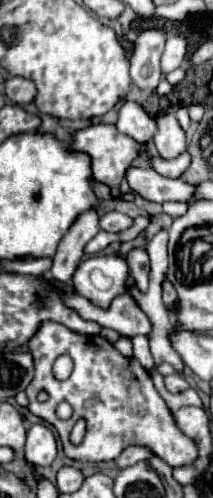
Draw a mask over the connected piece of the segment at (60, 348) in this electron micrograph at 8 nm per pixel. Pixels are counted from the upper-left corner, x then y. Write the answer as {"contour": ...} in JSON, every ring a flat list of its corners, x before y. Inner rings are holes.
{"contour":[[43,322,39,332,29,340,29,350,35,360,35,378,25,390,29,398,29,410,57,428,63,450,69,458,81,462,105,462,115,460,127,446,145,444,171,468,187,466,197,460,195,442,179,432,173,414,157,394,149,372,135,358,121,356,105,338,83,336,65,328,63,324],[61,354,71,356,75,364,67,380,57,380,51,368,55,358],[39,390,49,394,47,402,37,402],[61,400,73,406,73,416,69,420,59,420,55,416,55,408],[79,418,87,420,87,432,83,442,73,446,69,432]]}

